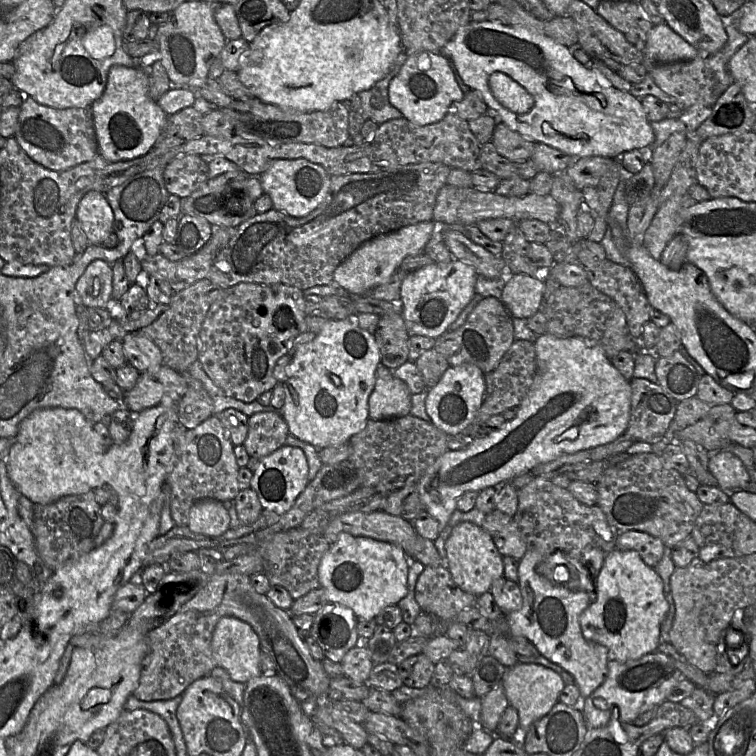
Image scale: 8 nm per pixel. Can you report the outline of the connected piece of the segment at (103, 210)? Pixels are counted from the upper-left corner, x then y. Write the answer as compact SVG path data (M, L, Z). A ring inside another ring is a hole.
M89 191L80 200L76 220L81 224L89 244L100 246L114 233L114 213L105 194Z

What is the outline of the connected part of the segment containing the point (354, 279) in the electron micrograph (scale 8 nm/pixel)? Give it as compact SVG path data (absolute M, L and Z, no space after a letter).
M424 221L378 235L359 246L334 271L334 282L356 295L366 294L386 282L408 256L419 255L432 237L435 221Z

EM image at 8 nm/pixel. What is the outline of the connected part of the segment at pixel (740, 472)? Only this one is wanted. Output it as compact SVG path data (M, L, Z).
M727 449L710 453L709 472L715 477L718 487L727 494L745 490L751 479L743 462Z

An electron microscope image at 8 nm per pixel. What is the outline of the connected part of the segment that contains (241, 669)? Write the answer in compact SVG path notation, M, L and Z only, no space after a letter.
M223 616L218 620L211 649L216 666L223 668L236 682L245 684L262 674L258 635L248 623L238 618Z

